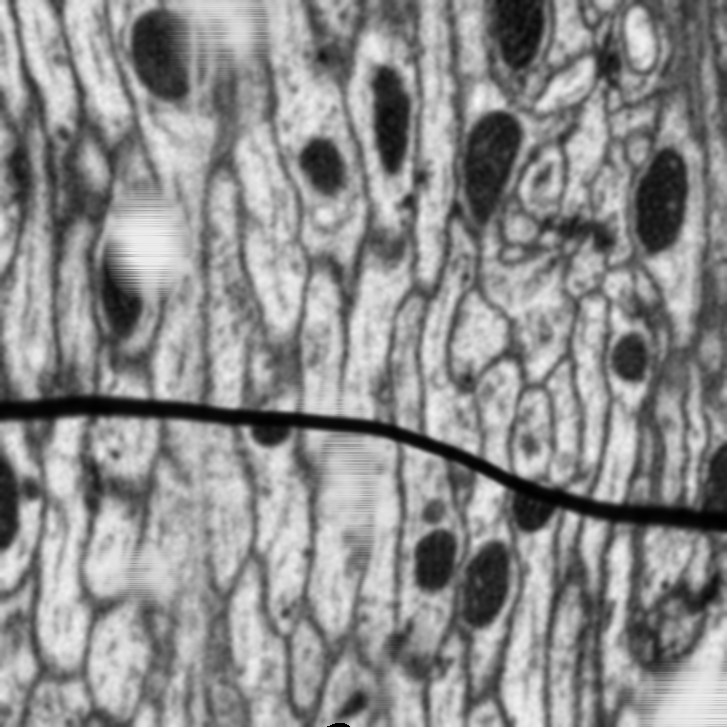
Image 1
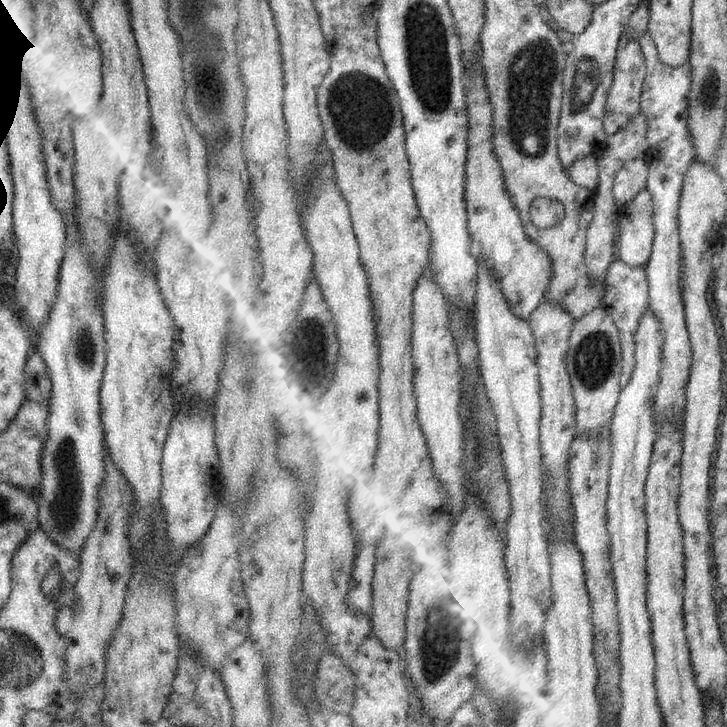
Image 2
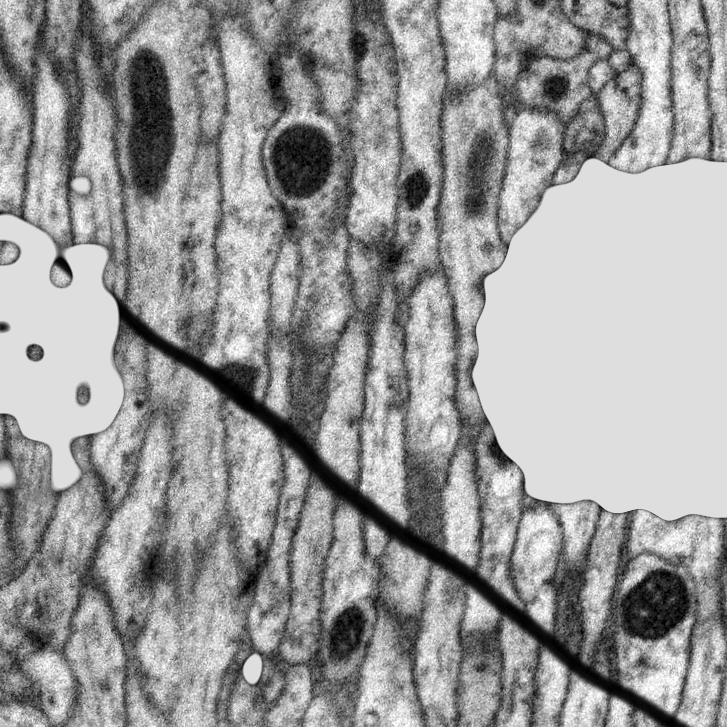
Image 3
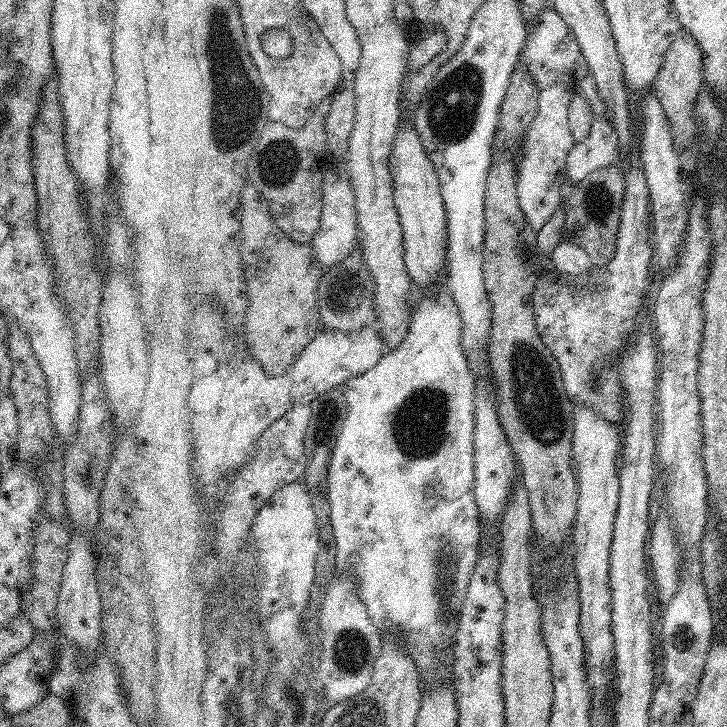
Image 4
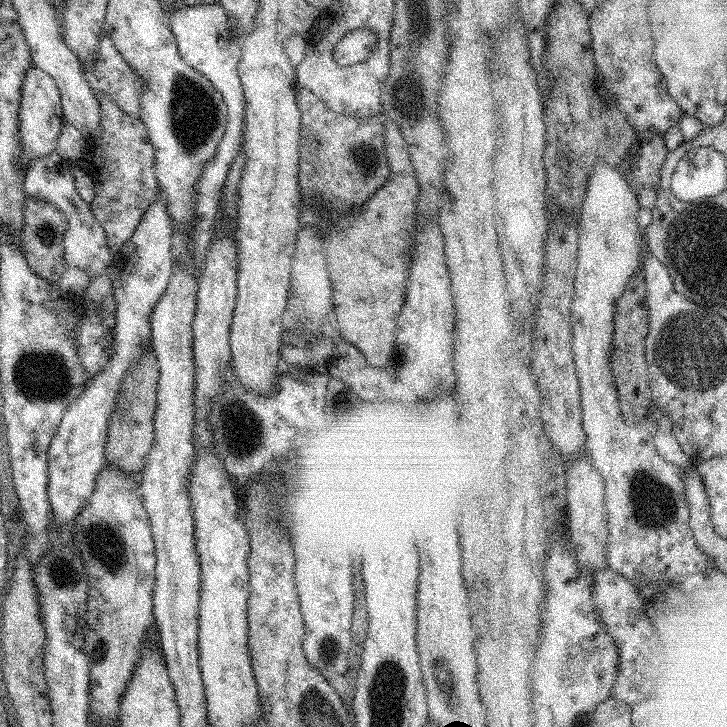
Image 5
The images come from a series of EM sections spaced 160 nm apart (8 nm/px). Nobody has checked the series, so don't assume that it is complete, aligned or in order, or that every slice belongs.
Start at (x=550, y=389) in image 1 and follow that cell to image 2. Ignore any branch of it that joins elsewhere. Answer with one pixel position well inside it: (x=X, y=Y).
(x=627, y=288)

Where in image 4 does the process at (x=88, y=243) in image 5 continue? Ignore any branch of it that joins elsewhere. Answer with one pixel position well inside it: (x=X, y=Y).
(x=603, y=148)

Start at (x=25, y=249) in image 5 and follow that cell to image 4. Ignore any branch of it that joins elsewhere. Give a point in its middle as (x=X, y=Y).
(x=595, y=208)

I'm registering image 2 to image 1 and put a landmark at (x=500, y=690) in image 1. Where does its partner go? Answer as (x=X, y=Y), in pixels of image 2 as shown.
(x=577, y=639)

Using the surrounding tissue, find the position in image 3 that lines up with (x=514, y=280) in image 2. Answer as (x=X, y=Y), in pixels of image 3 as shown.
(x=441, y=344)

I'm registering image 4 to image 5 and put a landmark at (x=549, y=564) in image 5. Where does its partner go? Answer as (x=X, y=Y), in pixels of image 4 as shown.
(x=120, y=576)

